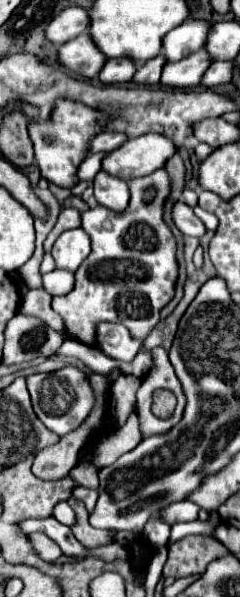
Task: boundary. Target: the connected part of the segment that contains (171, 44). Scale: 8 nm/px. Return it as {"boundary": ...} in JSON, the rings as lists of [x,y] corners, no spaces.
{"boundary":[[[203,20],[183,22],[173,32],[165,34],[161,44],[161,54],[167,58],[167,62],[177,62],[179,58],[187,58],[189,54],[203,48],[209,28],[211,24]]]}

